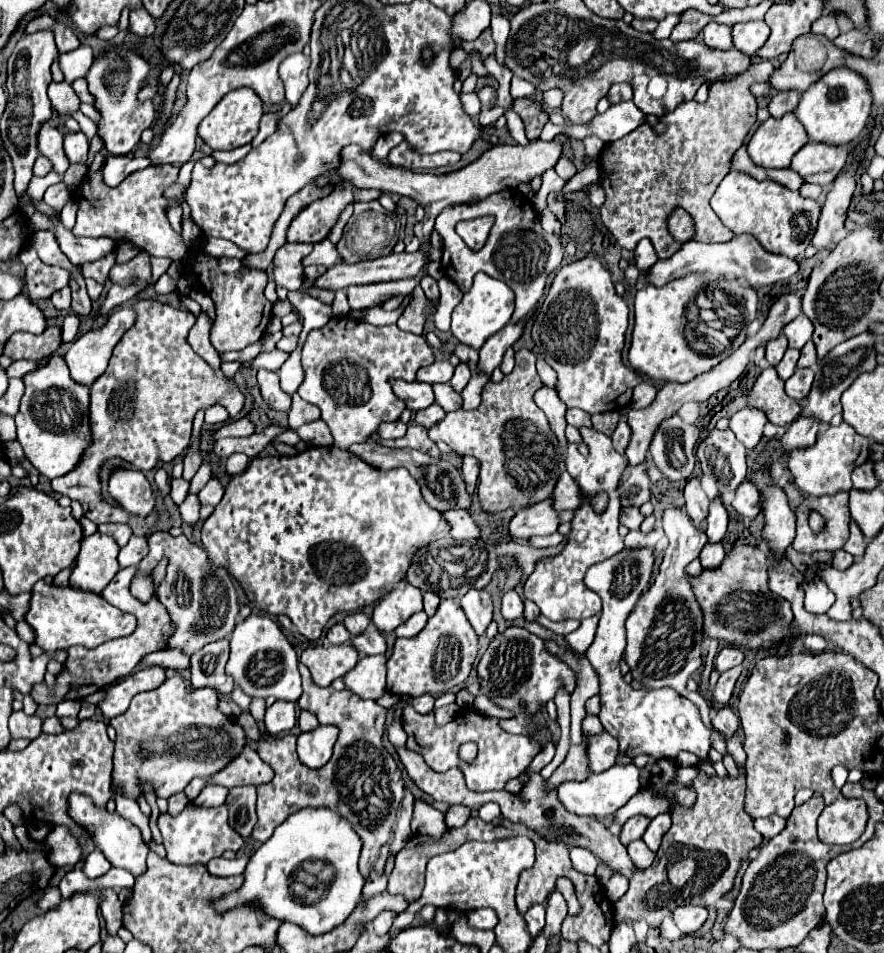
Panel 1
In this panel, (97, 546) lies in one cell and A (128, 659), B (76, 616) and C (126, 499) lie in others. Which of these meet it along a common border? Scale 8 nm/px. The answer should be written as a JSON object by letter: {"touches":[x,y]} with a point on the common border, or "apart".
{"A":{"touches":[110,581]},"B":{"touches":[83,590]},"C":"apart"}

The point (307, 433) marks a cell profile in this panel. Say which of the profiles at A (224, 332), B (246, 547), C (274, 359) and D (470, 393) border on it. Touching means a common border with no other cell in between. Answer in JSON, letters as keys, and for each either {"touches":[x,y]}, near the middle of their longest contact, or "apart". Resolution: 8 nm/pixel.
{"A":"apart","B":{"touches":[321,446]},"C":"apart","D":"apart"}

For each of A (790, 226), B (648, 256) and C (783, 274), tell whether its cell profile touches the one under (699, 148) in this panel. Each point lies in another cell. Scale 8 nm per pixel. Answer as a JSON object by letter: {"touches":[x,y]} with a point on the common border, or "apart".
{"A":{"touches":[716,212]},"B":{"touches":[651,243]},"C":{"touches":[713,242]}}

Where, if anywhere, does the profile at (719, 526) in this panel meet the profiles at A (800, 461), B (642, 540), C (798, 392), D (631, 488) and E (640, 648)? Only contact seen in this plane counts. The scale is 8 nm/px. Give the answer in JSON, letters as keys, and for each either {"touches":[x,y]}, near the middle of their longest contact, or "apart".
{"A":"apart","B":"apart","C":"apart","D":"apart","E":{"touches":[706,534]}}

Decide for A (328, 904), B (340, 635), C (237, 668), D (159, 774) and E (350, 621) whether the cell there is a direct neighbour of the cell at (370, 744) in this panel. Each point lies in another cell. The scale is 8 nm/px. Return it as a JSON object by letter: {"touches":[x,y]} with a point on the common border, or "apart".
{"A":{"touches":[341,815]},"B":"apart","C":{"touches":[301,681]},"D":{"touches":[244,730]},"E":"apart"}

